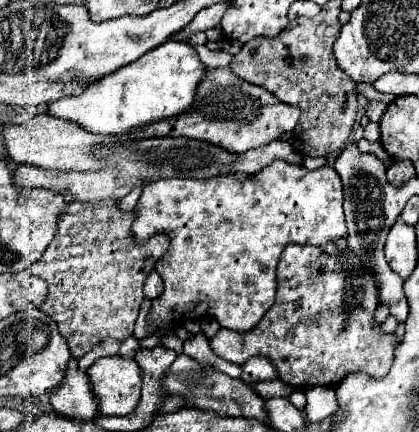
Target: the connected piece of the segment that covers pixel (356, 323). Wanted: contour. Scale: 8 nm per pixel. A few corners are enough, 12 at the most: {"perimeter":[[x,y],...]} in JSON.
{"perimeter":[[286,246],[228,362],[272,362],[294,388],[382,378],[396,338],[372,322],[376,280],[344,250]]}

